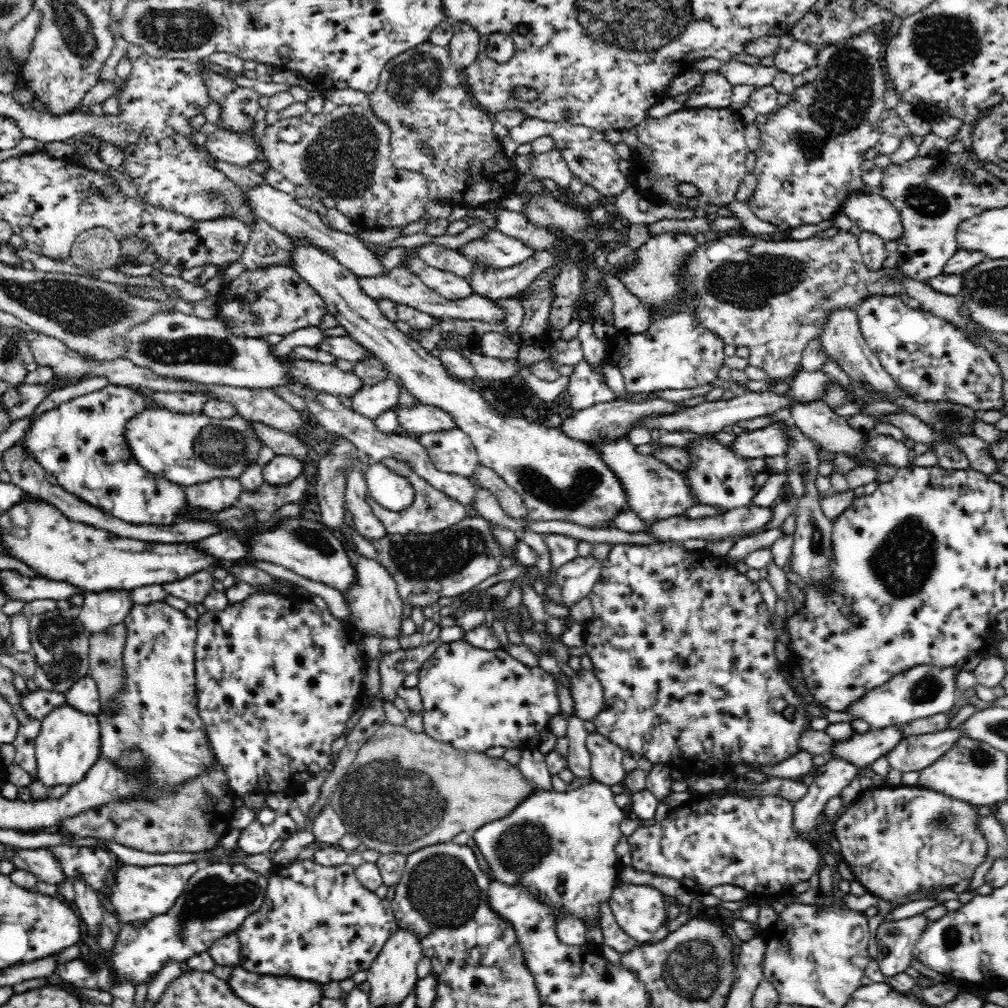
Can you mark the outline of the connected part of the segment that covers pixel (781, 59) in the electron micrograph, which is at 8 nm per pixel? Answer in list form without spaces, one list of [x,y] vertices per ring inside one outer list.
[[[792,35],[779,37],[780,46],[772,54],[773,65],[778,71],[802,74],[806,68],[817,65],[816,46],[796,40]]]

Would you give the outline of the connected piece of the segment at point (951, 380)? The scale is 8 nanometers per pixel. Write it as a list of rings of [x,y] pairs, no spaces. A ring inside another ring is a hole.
[[[873,295],[855,307],[859,327],[881,365],[904,389],[919,401],[950,401],[982,413],[1000,410],[1004,377],[988,349],[970,339],[954,325],[935,317],[932,312],[908,307],[899,298]]]

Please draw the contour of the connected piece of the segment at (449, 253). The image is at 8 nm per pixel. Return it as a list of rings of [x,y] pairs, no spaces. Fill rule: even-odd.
[[[426,243],[417,248],[417,256],[428,266],[453,272],[472,286],[472,274],[475,271],[473,262],[468,260],[457,249],[446,248],[434,243]]]

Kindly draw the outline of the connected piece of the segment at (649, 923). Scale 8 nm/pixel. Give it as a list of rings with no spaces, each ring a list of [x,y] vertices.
[[[618,882],[608,898],[608,903],[616,922],[626,935],[640,942],[649,942],[654,932],[667,920],[666,896],[649,884]]]

